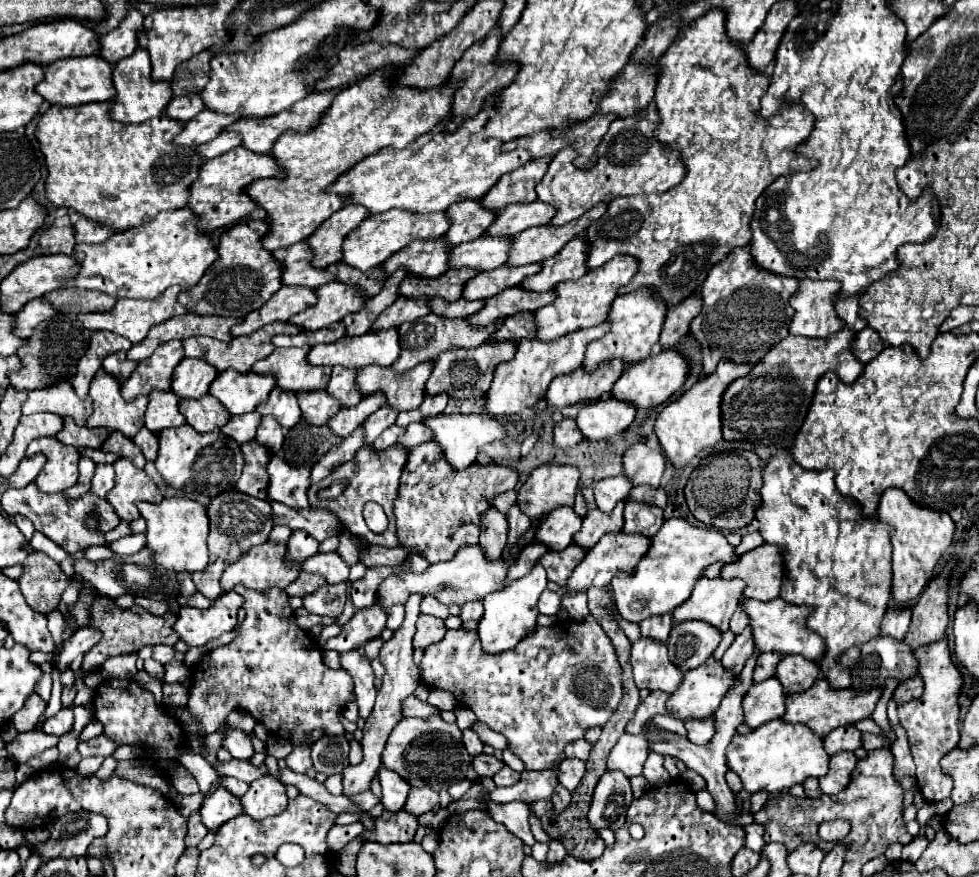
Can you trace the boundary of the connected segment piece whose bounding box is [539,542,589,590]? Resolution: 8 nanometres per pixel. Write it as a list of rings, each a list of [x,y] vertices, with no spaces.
[[[573,542],[565,550],[557,550],[557,552],[549,550],[547,556],[543,556],[539,560],[539,564],[543,564],[543,568],[547,570],[549,580],[555,582],[561,590],[565,590],[567,588],[567,576],[575,570],[575,564],[579,564],[579,560],[583,560],[587,550],[589,548],[579,548]]]

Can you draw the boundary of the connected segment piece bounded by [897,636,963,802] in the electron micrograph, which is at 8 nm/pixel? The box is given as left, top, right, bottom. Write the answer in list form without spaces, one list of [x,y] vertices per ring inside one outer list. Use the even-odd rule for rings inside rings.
[[[947,636],[935,644],[927,644],[915,650],[919,658],[919,674],[925,682],[925,692],[921,698],[901,704],[897,708],[899,722],[907,730],[911,754],[917,766],[917,786],[927,802],[939,802],[951,794],[951,778],[945,776],[939,760],[959,744],[959,696],[963,688],[963,676],[953,664]]]

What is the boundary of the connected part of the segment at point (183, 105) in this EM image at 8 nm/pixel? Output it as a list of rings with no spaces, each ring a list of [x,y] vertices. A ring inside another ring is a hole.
[[[195,94],[195,96],[177,96],[177,98],[173,98],[169,102],[165,114],[175,118],[175,120],[187,122],[187,120],[191,120],[191,116],[197,116],[201,110],[205,110],[203,100],[201,100],[199,94]]]

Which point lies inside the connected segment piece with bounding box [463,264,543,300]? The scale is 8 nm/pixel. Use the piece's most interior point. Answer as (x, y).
(485, 284)

